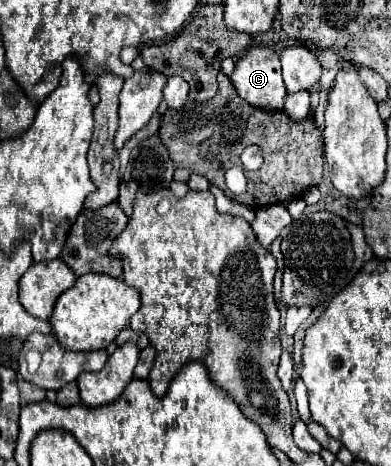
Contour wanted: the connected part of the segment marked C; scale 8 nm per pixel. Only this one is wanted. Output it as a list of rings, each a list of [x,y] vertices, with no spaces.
[[[252,47],[244,53],[244,57],[236,63],[234,75],[230,77],[230,81],[234,83],[238,95],[248,101],[252,107],[262,109],[262,111],[282,111],[284,109],[284,101],[286,101],[286,87],[282,81],[282,69],[280,69],[280,61],[278,55],[268,49],[268,47]]]

